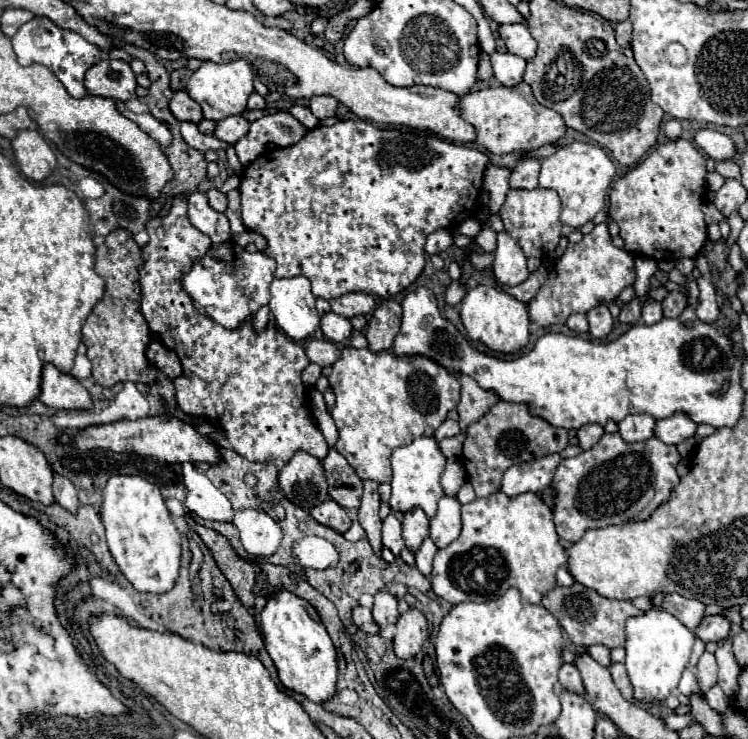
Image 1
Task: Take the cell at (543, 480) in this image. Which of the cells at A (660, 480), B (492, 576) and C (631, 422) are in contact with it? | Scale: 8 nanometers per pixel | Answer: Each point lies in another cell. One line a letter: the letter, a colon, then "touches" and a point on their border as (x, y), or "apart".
A: touches (555, 471)
B: touches (517, 495)
C: apart

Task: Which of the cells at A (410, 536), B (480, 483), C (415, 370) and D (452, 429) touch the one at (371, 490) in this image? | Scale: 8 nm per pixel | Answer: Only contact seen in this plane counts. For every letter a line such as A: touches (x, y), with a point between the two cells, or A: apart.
A: apart
B: apart
C: touches (371, 480)
D: apart

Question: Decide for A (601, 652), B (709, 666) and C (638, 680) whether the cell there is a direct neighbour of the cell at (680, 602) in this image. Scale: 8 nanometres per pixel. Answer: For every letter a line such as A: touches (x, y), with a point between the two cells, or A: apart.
A: apart
B: apart
C: touches (675, 618)

